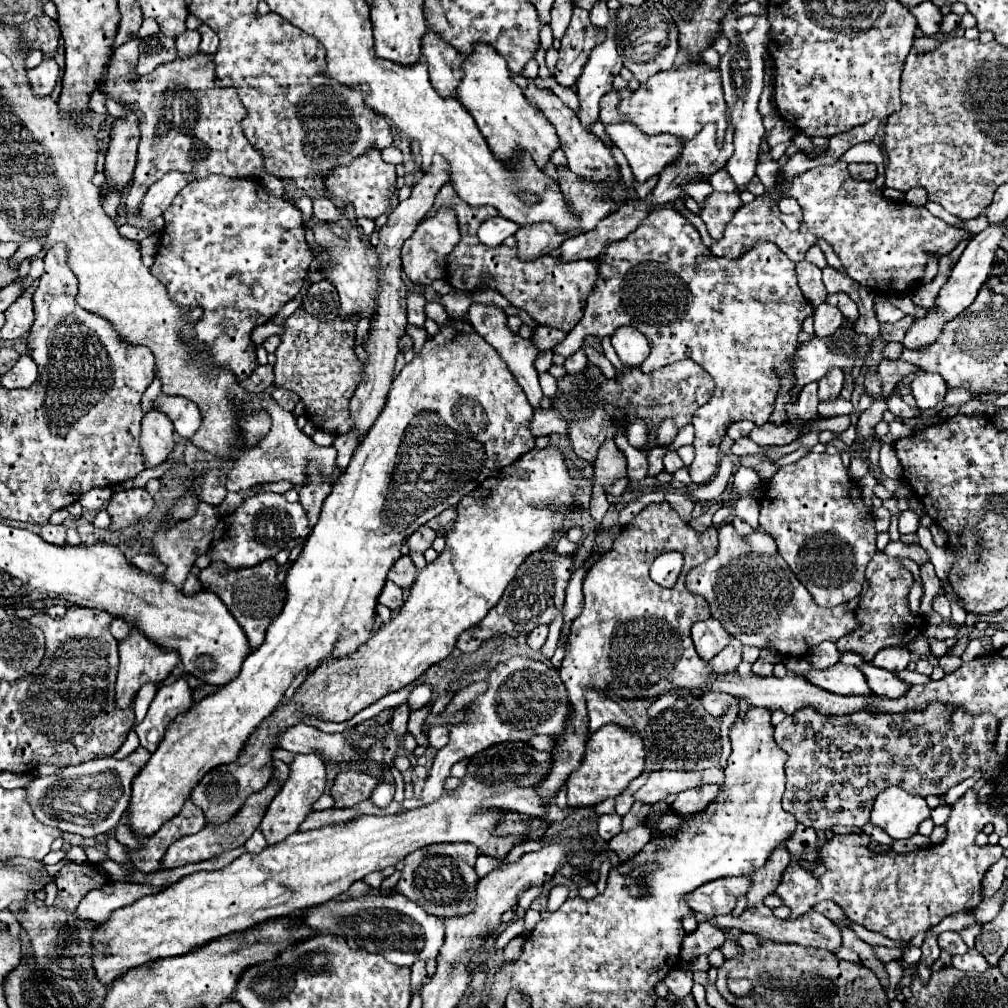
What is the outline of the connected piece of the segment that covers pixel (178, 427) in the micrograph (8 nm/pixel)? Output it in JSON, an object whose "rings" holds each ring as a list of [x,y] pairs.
{"rings":[[[159,395],[155,401],[153,401],[163,413],[171,415],[171,421],[175,425],[175,431],[185,437],[185,439],[191,439],[197,429],[201,427],[203,423],[203,417],[201,417],[201,411],[195,403],[191,403],[189,399],[183,399],[183,397],[169,397],[169,395]]]}

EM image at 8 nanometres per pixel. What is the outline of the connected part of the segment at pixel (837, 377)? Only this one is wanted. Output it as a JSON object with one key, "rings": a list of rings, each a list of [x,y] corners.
{"rings":[[[833,369],[833,371],[829,371],[827,377],[819,379],[819,401],[825,403],[829,399],[839,397],[843,381],[845,381],[845,375],[841,369]]]}

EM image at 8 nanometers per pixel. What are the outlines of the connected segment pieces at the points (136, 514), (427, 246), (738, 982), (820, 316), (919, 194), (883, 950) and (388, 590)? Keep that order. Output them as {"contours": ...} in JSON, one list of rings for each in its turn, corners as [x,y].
{"contours":[[[[123,489],[115,493],[107,505],[107,511],[113,519],[109,529],[123,529],[129,525],[137,525],[143,521],[149,511],[153,509],[153,497],[147,493],[147,489]]],[[[443,207],[443,211],[435,211],[431,217],[425,217],[417,229],[413,231],[413,235],[405,241],[403,249],[401,249],[401,259],[403,259],[403,269],[407,273],[407,277],[417,283],[417,285],[427,285],[433,279],[443,277],[443,267],[441,261],[443,257],[447,257],[453,247],[459,243],[459,229],[457,229],[457,215],[455,211],[451,211],[449,207]]],[[[729,979],[727,982],[728,989],[737,997],[747,997],[751,995],[751,983],[747,979]]],[[[821,303],[815,307],[813,319],[815,319],[815,335],[825,337],[825,335],[831,335],[837,327],[841,327],[845,317],[837,307],[829,303]]],[[[911,189],[905,193],[905,201],[909,205],[925,205],[927,203],[927,193],[923,189]]],[[[875,945],[875,947],[873,947],[873,951],[875,951],[875,955],[877,955],[877,959],[879,959],[881,963],[901,959],[901,955],[903,955],[903,951],[901,951],[901,949],[889,949],[889,947],[881,947],[881,945]]],[[[387,581],[383,585],[383,591],[381,591],[381,595],[379,595],[377,601],[381,605],[387,605],[389,609],[395,609],[397,611],[399,609],[399,603],[403,603],[403,591],[393,581]]]]}

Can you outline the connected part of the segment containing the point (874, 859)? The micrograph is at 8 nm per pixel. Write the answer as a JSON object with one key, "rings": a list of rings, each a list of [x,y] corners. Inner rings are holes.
{"rings":[[[969,789],[963,797],[959,797],[953,805],[951,805],[951,815],[947,819],[947,837],[941,845],[929,847],[929,849],[919,849],[910,853],[871,853],[868,843],[870,838],[865,833],[851,835],[835,835],[831,841],[827,841],[821,851],[821,863],[827,867],[827,871],[821,877],[813,877],[811,871],[799,867],[797,863],[791,863],[785,873],[783,879],[779,883],[779,887],[775,889],[775,895],[779,895],[783,899],[783,903],[791,909],[791,919],[807,913],[817,901],[823,899],[831,899],[835,901],[845,915],[863,925],[869,931],[881,933],[889,939],[895,941],[911,941],[917,933],[925,933],[929,927],[941,923],[943,917],[957,913],[957,911],[971,911],[979,905],[981,901],[981,879],[987,873],[987,869],[1003,855],[1003,847],[1001,845],[983,845],[979,847],[975,841],[975,835],[991,821],[1007,821],[1003,817],[1003,813],[999,811],[999,807],[993,807],[989,801],[981,801],[979,793]]]}

